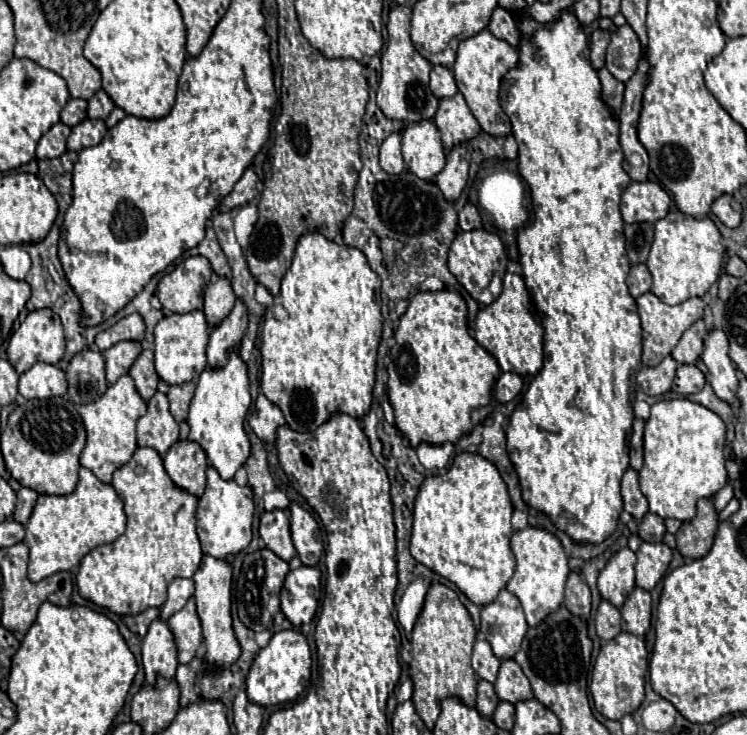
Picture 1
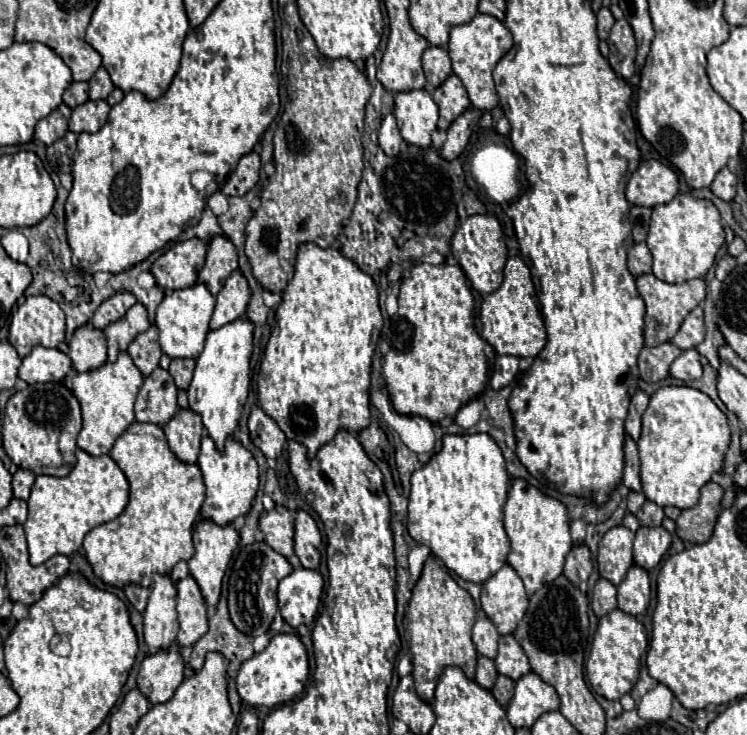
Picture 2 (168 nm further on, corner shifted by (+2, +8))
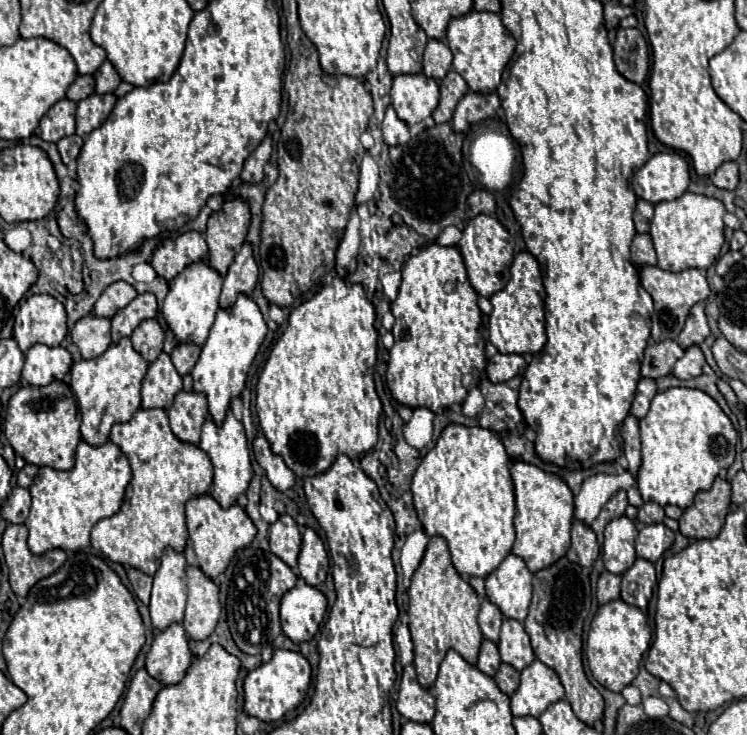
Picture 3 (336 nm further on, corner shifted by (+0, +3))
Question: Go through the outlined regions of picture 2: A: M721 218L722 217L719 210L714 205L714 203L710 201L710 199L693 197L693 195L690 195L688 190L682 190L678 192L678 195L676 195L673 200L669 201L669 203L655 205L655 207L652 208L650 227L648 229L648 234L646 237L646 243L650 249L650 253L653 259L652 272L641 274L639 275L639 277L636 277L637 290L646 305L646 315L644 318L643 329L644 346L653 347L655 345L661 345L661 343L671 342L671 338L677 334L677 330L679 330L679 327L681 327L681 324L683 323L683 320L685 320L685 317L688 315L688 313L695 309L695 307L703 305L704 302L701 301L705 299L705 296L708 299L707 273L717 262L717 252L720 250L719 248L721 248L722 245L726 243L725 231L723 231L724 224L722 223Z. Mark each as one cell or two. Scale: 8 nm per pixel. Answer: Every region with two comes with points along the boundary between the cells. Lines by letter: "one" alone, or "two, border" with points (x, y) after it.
A: two, border (652, 271), (659, 278), (667, 282), (678, 283), (695, 277), (706, 279)

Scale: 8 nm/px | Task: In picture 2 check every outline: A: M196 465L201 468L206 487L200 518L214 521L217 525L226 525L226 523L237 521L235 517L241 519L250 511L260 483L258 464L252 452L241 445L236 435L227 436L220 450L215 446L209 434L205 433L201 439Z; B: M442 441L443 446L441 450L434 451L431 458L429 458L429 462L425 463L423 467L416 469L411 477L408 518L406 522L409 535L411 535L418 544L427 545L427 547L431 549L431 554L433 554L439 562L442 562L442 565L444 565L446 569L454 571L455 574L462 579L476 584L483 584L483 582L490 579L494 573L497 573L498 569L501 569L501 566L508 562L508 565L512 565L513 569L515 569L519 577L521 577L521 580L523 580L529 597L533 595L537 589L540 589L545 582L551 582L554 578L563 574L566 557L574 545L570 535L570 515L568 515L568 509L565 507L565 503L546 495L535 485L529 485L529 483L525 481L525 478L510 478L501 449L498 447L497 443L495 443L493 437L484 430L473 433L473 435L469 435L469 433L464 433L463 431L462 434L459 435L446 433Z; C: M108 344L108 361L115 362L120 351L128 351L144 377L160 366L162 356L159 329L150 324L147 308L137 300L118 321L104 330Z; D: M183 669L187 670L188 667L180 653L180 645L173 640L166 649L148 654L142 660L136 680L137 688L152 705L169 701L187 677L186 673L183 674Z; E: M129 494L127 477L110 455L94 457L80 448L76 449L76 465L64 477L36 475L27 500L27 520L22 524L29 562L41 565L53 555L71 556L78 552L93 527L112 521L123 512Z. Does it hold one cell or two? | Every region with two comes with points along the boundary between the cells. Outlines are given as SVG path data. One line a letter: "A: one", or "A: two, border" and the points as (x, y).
A: one
B: two, border (512, 478), (503, 505), (503, 526), (509, 540), (509, 549), (505, 556), (506, 561)
C: two, border (150, 324), (128, 344), (126, 350)
D: one
E: one

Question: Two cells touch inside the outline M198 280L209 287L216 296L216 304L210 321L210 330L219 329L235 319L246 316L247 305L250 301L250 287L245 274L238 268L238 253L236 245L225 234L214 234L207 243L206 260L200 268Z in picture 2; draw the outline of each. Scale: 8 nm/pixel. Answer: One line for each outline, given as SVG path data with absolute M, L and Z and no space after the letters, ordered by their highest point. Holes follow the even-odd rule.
M214 234L207 243L206 260L198 280L209 287L213 296L221 291L230 273L238 268L236 245L225 234Z
M239 268L234 269L226 278L221 291L217 293L210 330L219 329L235 319L246 316L247 305L250 301L248 279Z

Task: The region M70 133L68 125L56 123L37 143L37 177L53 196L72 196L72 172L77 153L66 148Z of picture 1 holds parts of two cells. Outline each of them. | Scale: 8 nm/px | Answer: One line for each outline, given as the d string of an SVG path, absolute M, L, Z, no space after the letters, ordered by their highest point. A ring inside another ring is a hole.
M56 123L39 139L36 147L36 159L46 160L61 157L68 149L67 139L71 128L63 123Z
M68 150L61 157L38 160L37 177L53 196L72 196L72 172L76 158L77 153Z

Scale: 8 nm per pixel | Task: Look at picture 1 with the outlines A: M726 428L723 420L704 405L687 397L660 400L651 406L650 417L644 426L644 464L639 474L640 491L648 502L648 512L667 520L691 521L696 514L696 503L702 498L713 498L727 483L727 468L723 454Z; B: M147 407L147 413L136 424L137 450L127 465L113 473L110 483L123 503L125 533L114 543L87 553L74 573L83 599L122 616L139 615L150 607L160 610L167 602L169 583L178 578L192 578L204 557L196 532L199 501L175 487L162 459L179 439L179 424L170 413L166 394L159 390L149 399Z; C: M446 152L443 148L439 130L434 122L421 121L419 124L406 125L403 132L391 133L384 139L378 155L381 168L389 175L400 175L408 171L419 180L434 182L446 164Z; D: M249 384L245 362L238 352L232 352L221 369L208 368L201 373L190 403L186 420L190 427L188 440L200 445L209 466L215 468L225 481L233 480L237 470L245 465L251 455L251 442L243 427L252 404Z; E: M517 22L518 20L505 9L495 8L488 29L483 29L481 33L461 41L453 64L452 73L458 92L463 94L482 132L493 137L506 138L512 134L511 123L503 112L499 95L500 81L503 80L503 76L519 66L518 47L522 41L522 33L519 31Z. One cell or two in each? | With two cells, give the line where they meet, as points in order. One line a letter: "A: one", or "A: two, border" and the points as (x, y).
A: one
B: two, border (138, 446), (149, 446), (161, 456)
C: two, border (402, 132), (401, 153), (407, 170)
D: one
E: two, border (488, 29), (495, 36), (517, 48)

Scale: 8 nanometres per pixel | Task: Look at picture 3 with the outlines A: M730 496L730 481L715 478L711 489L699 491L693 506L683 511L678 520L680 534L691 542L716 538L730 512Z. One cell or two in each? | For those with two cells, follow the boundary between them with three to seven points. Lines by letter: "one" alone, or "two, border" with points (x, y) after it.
A: one

